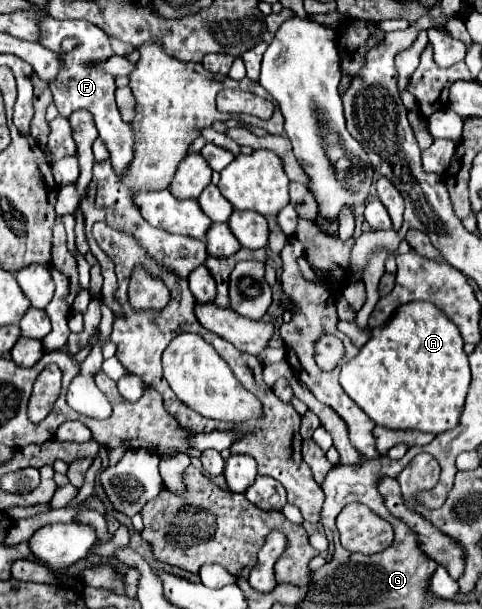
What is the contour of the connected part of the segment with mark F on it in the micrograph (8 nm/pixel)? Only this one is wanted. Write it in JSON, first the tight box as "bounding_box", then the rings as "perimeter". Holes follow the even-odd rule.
{"bounding_box":[39,17,135,177],"perimeter":[[[45,17],[45,19],[41,19],[39,25],[41,25],[39,43],[43,47],[51,49],[53,53],[57,53],[61,59],[61,69],[59,69],[57,77],[53,81],[49,81],[57,111],[61,115],[65,115],[65,109],[87,109],[87,111],[91,111],[95,125],[97,125],[97,131],[99,131],[99,139],[103,139],[103,143],[107,145],[107,149],[111,153],[111,165],[113,165],[115,173],[121,177],[129,169],[131,159],[133,159],[135,133],[133,133],[133,127],[129,123],[121,121],[121,115],[117,111],[115,77],[99,69],[99,65],[103,61],[113,57],[109,37],[99,27],[95,27],[93,23],[87,23],[87,21],[59,21],[53,17]],[[67,35],[79,39],[79,47],[75,47],[75,51],[69,51],[69,53],[61,51],[61,39],[65,39]]]}

